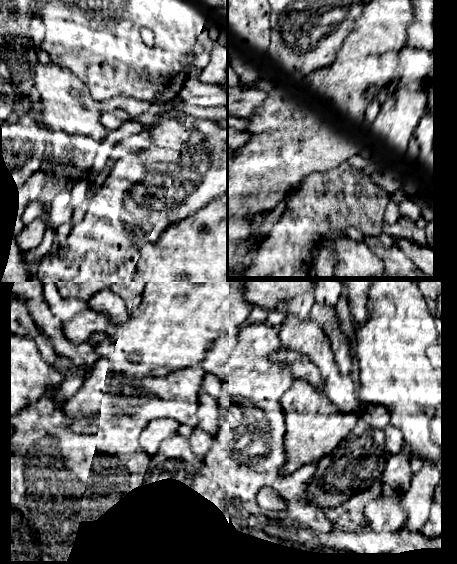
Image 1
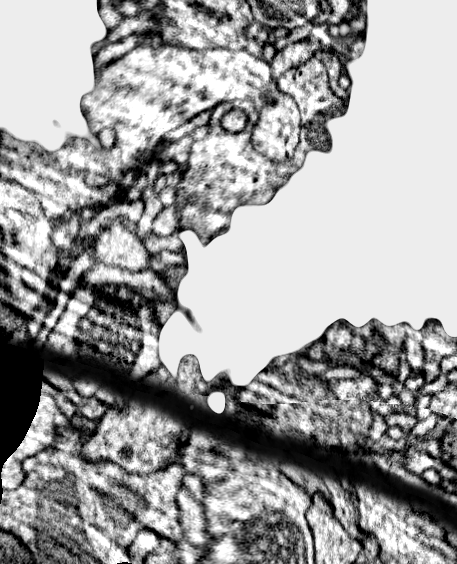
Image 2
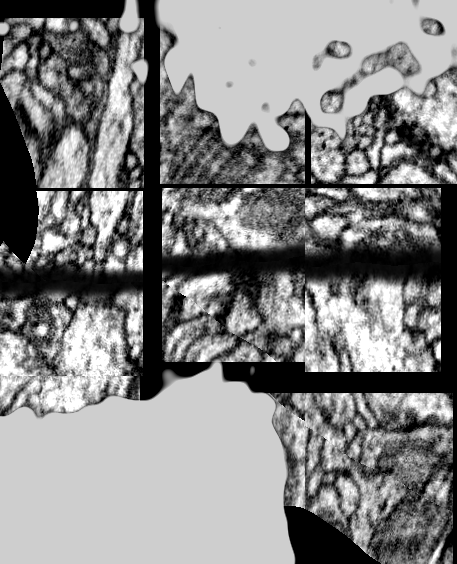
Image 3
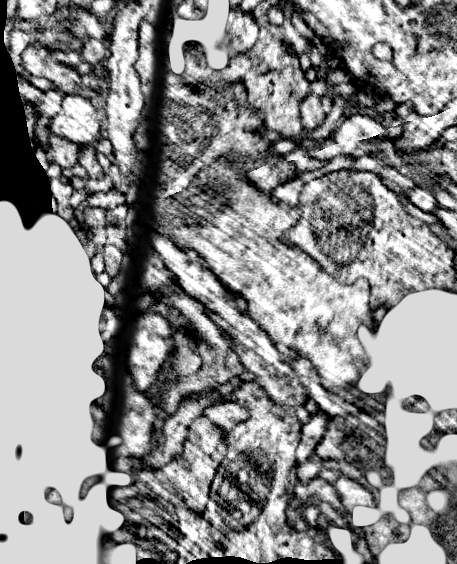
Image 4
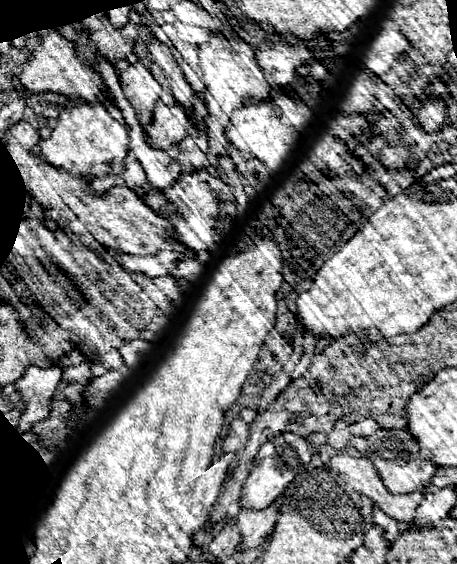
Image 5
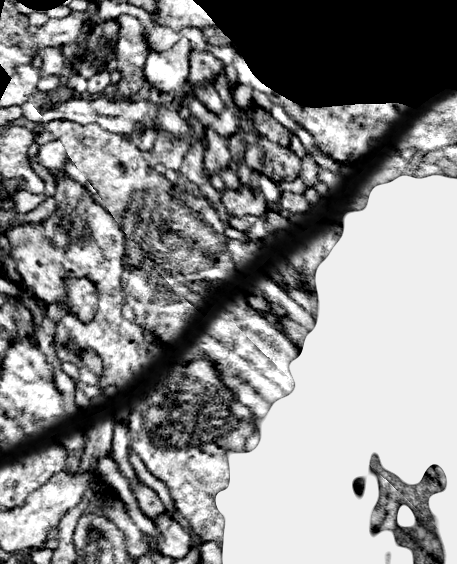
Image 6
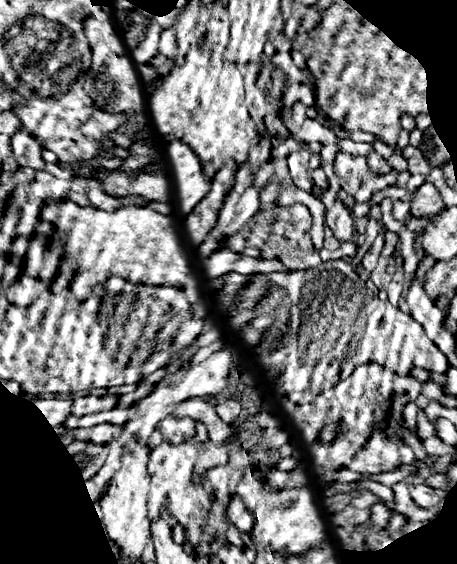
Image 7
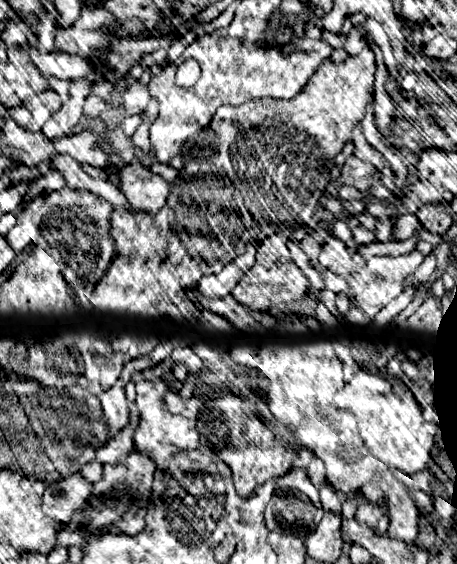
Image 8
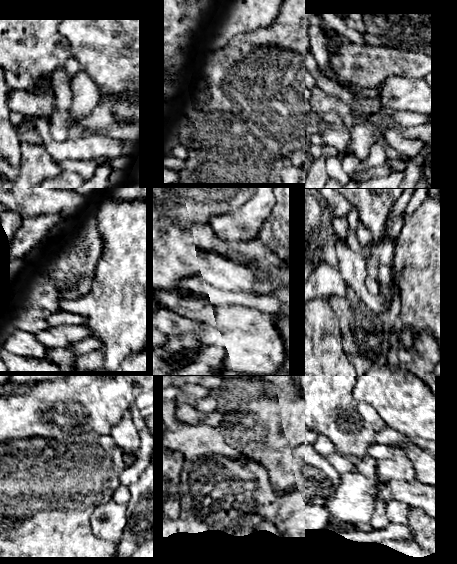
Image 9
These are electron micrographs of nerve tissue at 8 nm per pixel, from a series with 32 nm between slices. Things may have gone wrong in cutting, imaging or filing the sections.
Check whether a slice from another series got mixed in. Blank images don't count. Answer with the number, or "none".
5

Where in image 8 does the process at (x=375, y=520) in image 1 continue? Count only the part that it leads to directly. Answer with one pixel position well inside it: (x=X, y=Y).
(x=323, y=548)

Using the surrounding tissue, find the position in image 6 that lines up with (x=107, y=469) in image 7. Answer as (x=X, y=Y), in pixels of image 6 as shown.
(x=73, y=522)

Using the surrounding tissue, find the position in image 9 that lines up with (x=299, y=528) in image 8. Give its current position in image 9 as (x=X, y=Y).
(x=311, y=496)

